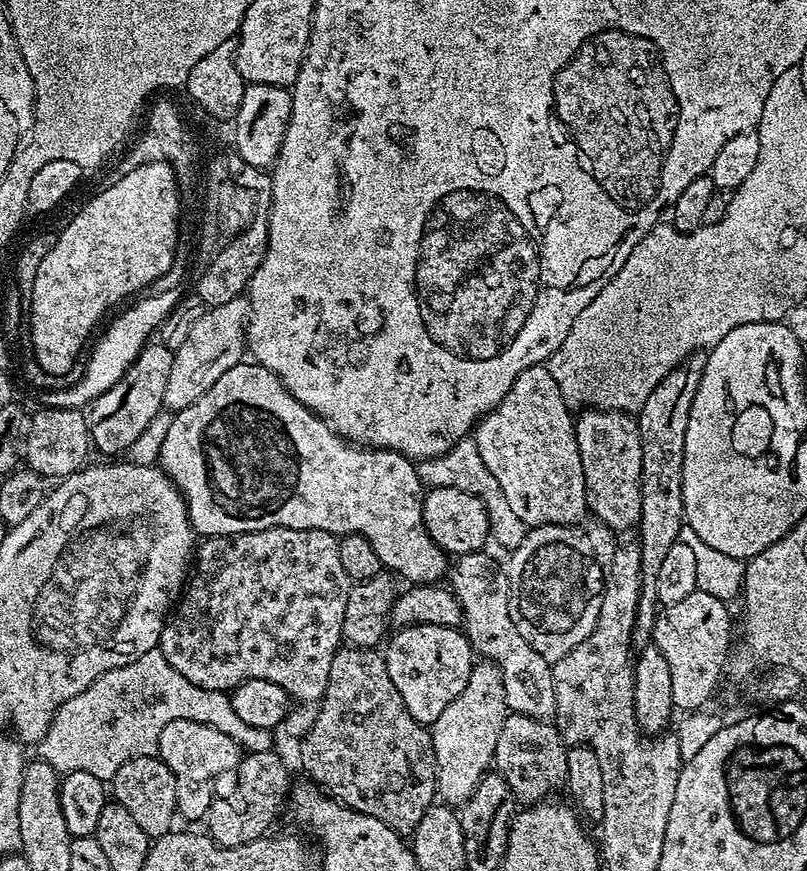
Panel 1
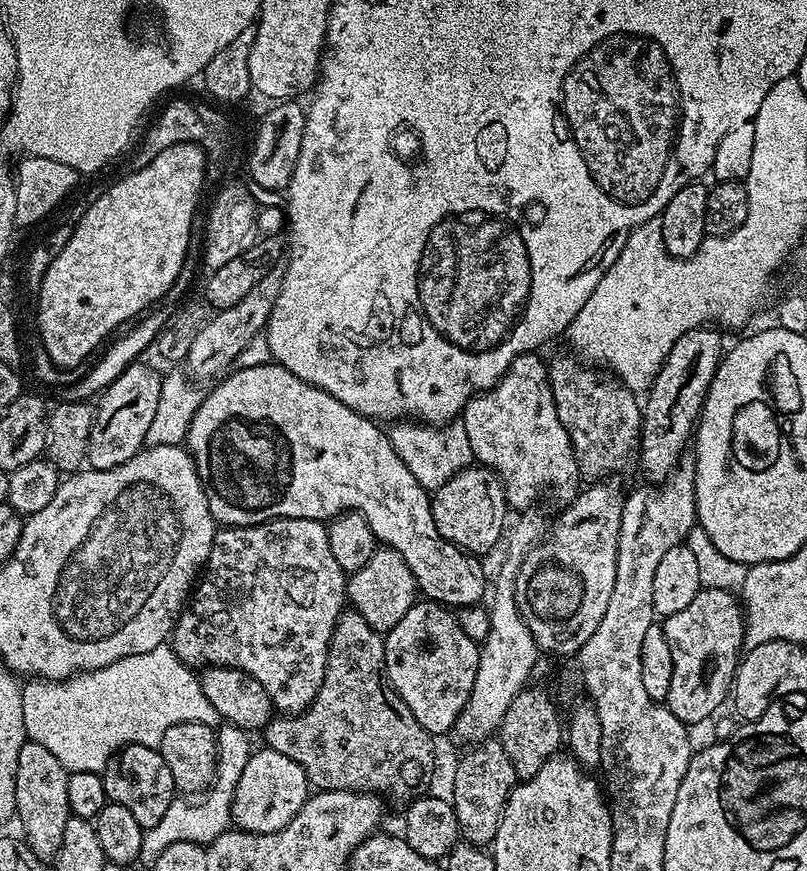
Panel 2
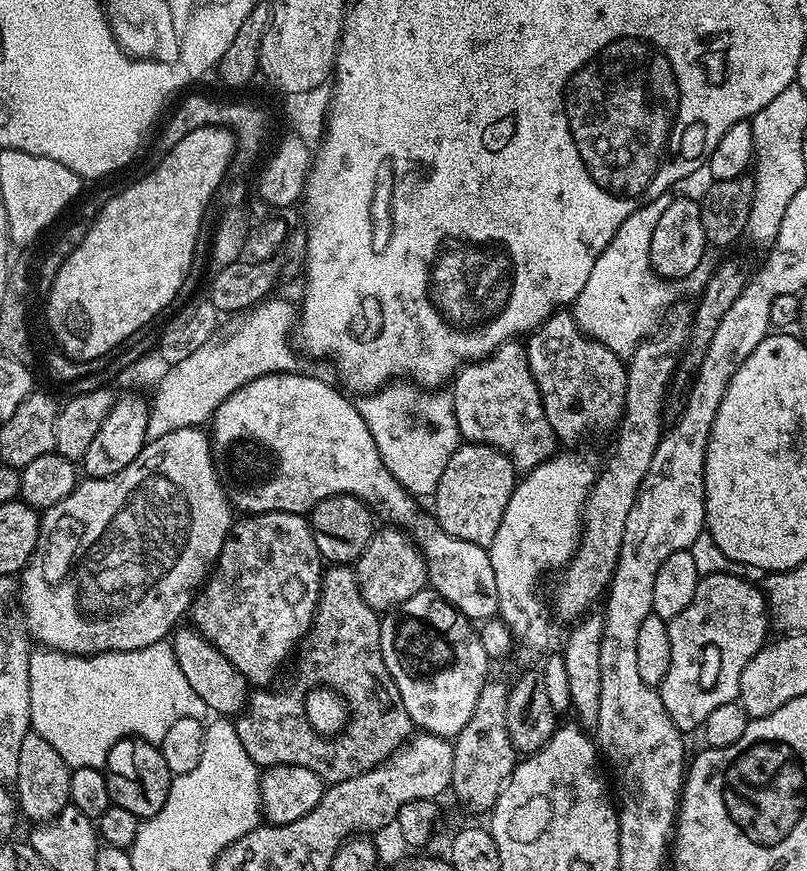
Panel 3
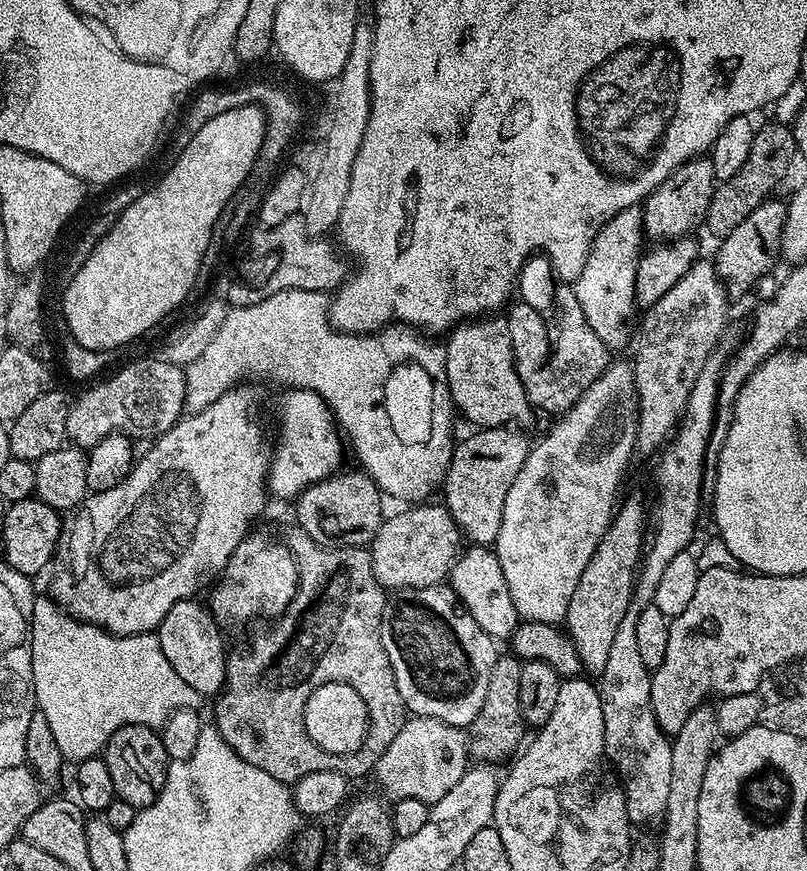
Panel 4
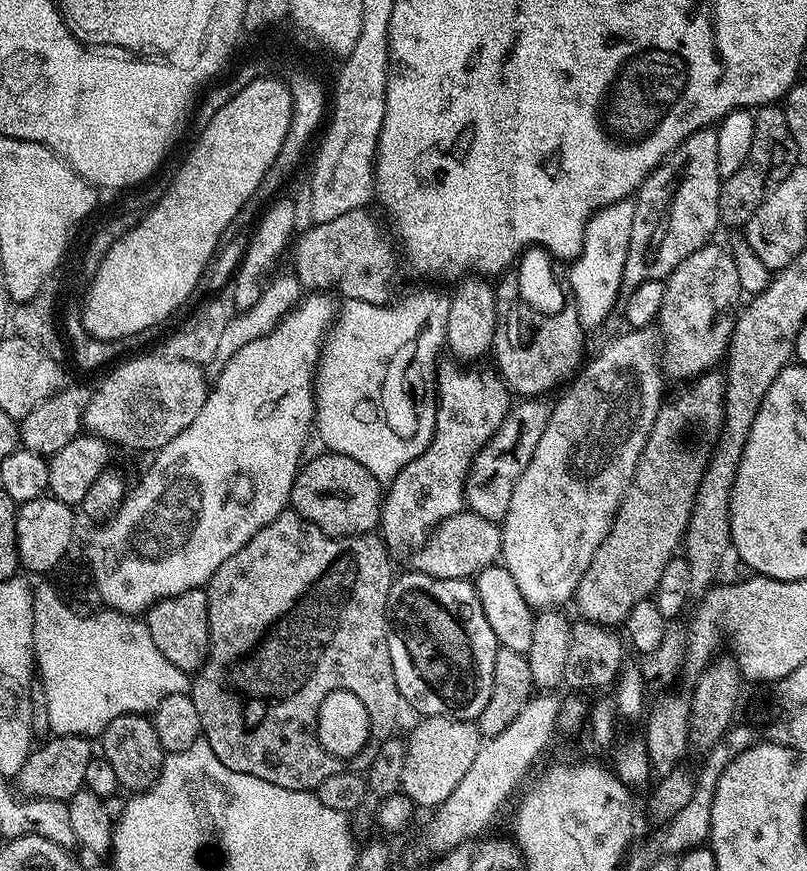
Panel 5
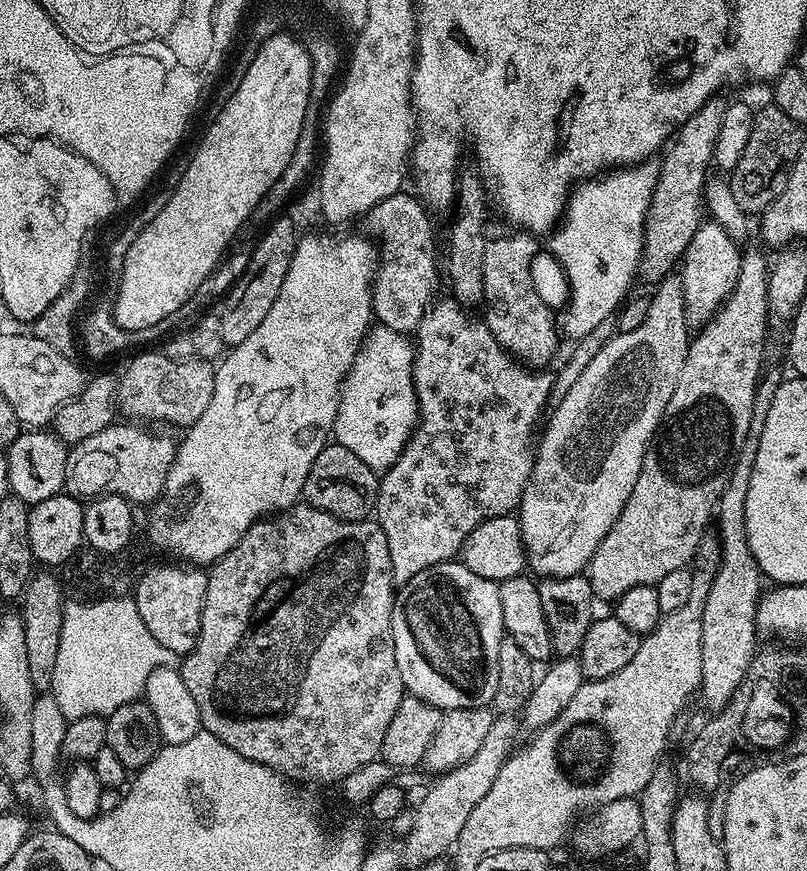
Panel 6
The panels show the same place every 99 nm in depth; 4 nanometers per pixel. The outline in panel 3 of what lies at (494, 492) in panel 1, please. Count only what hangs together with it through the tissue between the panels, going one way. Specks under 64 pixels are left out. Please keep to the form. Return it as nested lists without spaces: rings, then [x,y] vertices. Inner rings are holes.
[[[393,382],[377,392],[361,395],[358,407],[366,426],[370,426],[370,434],[374,434],[374,444],[386,462],[386,470],[398,478],[409,496],[435,497],[438,478],[442,478],[446,462],[462,443],[451,395],[411,382]]]

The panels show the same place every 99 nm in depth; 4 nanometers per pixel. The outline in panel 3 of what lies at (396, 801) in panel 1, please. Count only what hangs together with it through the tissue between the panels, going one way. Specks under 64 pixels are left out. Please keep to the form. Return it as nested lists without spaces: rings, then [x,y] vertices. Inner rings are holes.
[[[332,566],[324,573],[324,580],[320,583],[320,601],[316,607],[316,613],[312,619],[312,625],[309,626],[307,634],[298,645],[298,651],[295,653],[294,661],[296,660],[296,680],[308,690],[313,686],[323,686],[331,688],[333,691],[340,693],[348,704],[349,718],[338,738],[329,738],[322,736],[311,728],[310,722],[307,721],[307,716],[304,713],[304,697],[305,693],[296,688],[284,688],[281,692],[268,692],[272,690],[256,690],[249,695],[248,703],[244,705],[244,711],[235,717],[234,723],[238,730],[238,739],[242,742],[242,746],[246,746],[246,754],[250,754],[250,758],[261,769],[273,768],[279,764],[293,764],[294,766],[306,766],[310,770],[314,770],[314,774],[318,774],[329,785],[342,782],[346,778],[354,778],[358,774],[366,774],[371,768],[377,768],[384,760],[389,760],[391,756],[404,747],[404,743],[408,741],[409,736],[413,735],[414,725],[410,714],[406,714],[406,706],[402,706],[402,694],[398,694],[398,686],[394,682],[394,678],[390,678],[390,670],[386,670],[386,662],[382,658],[382,646],[380,645],[380,622],[381,617],[376,609],[372,608],[364,601],[362,590],[359,586],[359,580],[356,577],[355,571],[348,566]]]

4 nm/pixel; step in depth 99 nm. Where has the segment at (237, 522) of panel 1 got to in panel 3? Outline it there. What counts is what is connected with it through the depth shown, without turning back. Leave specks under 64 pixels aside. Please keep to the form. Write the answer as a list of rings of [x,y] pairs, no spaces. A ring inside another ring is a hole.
[[[300,370],[294,372],[275,372],[274,374],[266,374],[262,378],[254,378],[254,382],[248,382],[246,386],[234,390],[234,394],[230,394],[230,398],[226,398],[226,402],[222,402],[222,406],[218,406],[215,416],[212,417],[210,421],[212,451],[215,459],[219,461],[223,471],[226,473],[226,491],[229,500],[232,502],[233,509],[239,510],[244,514],[255,514],[258,512],[298,512],[308,514],[311,513],[312,507],[315,504],[331,496],[353,496],[354,498],[358,498],[362,503],[367,504],[373,513],[380,515],[381,512],[388,519],[385,521],[389,525],[403,528],[415,540],[416,545],[420,547],[420,553],[424,555],[425,562],[428,563],[428,584],[431,591],[437,592],[441,598],[446,602],[450,602],[462,615],[467,616],[473,622],[483,622],[493,619],[499,613],[500,603],[498,602],[498,585],[494,578],[494,566],[490,566],[487,547],[482,544],[462,542],[458,538],[446,534],[446,530],[442,530],[442,526],[437,522],[435,515],[428,513],[427,516],[416,505],[419,504],[417,497],[409,496],[408,491],[398,482],[398,478],[394,478],[394,474],[390,474],[390,470],[386,470],[386,462],[382,460],[382,454],[378,452],[378,446],[374,444],[374,434],[370,434],[370,426],[366,426],[359,407],[353,401],[351,404],[347,400],[349,397],[335,383],[333,383],[334,385],[327,384],[326,381],[319,380],[316,376],[303,376],[302,373],[303,371]]]

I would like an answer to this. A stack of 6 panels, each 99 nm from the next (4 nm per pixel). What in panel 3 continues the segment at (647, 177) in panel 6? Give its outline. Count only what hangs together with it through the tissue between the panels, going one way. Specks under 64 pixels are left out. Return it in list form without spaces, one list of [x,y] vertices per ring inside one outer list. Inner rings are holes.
[[[647,204],[634,210],[634,214],[618,226],[618,234],[610,238],[610,246],[606,246],[594,262],[594,270],[590,270],[586,286],[582,286],[582,294],[578,294],[576,303],[570,308],[585,335],[605,344],[623,358],[631,358],[636,352],[636,345],[661,327],[673,307],[671,304],[680,296],[681,285],[663,280],[652,268],[650,238],[655,225],[653,205]]]

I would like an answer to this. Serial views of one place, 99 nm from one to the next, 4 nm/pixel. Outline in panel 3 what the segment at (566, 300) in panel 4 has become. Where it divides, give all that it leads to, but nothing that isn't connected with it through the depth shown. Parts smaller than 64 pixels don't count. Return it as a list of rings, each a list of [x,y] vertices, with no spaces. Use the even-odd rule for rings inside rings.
[[[558,311],[540,324],[527,337],[525,348],[546,418],[563,445],[575,445],[572,443],[596,428],[619,423],[624,412],[627,365],[605,344],[585,335],[569,311]]]

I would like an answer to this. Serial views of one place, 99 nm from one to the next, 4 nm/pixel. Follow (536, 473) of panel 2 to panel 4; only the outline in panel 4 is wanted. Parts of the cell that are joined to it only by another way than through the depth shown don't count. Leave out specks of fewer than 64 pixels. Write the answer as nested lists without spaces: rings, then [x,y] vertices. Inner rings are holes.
[[[500,314],[473,318],[457,324],[451,329],[448,338],[444,349],[444,365],[455,411],[476,424],[472,426],[477,429],[503,428],[513,423],[512,416],[517,420],[517,425],[530,423],[534,407],[515,368],[509,321],[503,320]]]

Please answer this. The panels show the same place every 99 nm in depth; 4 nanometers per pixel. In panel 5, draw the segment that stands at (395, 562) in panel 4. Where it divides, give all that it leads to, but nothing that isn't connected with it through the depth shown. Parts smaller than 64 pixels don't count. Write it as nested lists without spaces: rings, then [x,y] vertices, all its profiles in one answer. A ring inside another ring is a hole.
[[[465,510],[443,520],[439,528],[413,552],[416,553],[412,556],[411,567],[415,571],[425,572],[434,578],[458,578],[459,580],[474,578],[482,570],[486,570],[491,564],[500,560],[500,524],[495,520],[482,518],[477,512]]]

